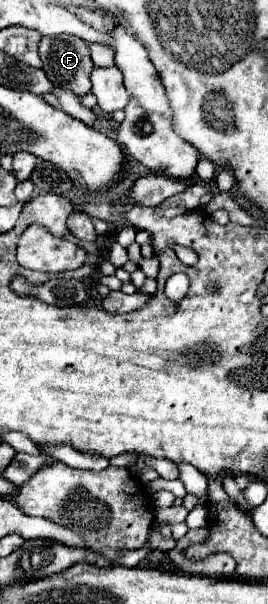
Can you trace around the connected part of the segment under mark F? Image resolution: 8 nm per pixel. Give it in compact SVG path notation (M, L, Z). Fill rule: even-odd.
M72 35L42 37L40 59L44 63L42 69L56 87L72 91L78 97L92 91L90 73L94 63L90 59L90 47L82 39Z

